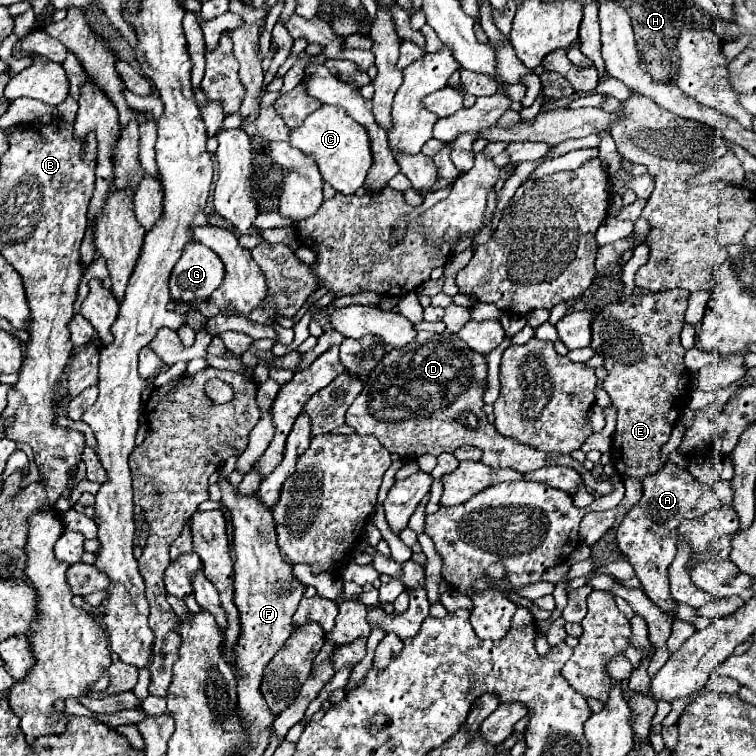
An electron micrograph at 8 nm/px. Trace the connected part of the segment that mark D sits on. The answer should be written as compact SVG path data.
M418 331L416 341L402 349L388 351L374 371L364 379L362 393L346 411L346 423L354 427L358 435L376 435L390 453L398 453L400 457L416 457L422 453L438 457L444 451L454 453L462 445L474 445L482 449L482 463L490 467L512 467L516 471L530 473L558 463L576 469L586 487L595 494L606 495L611 492L610 481L598 482L590 471L570 455L548 457L546 453L530 449L530 445L520 445L520 441L508 441L508 437L500 437L482 411L486 369L484 355L468 349L456 333L444 331L438 335L430 331Z

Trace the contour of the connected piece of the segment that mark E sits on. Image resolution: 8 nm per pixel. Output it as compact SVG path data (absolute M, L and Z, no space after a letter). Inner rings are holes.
M684 289L636 293L620 303L608 305L604 311L592 313L590 347L604 355L608 377L602 387L618 407L618 423L612 435L612 463L624 481L626 495L616 509L584 515L580 539L586 545L600 541L612 529L614 521L636 505L642 497L642 479L664 467L660 447L670 439L690 399L690 373L684 365L686 349L680 345L688 295Z

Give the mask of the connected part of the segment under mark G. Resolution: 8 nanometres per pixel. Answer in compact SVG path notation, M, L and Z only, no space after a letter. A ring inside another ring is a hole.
M200 243L186 245L180 261L170 275L172 299L208 299L224 279L224 265L212 249Z

